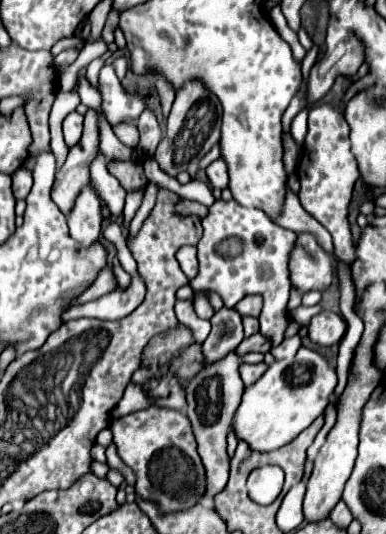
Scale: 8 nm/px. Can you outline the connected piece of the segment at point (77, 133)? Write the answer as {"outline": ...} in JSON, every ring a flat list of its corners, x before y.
{"outline":[[79,112,69,114,63,122,63,134,65,134,65,144,75,146,83,136,83,114]]}

